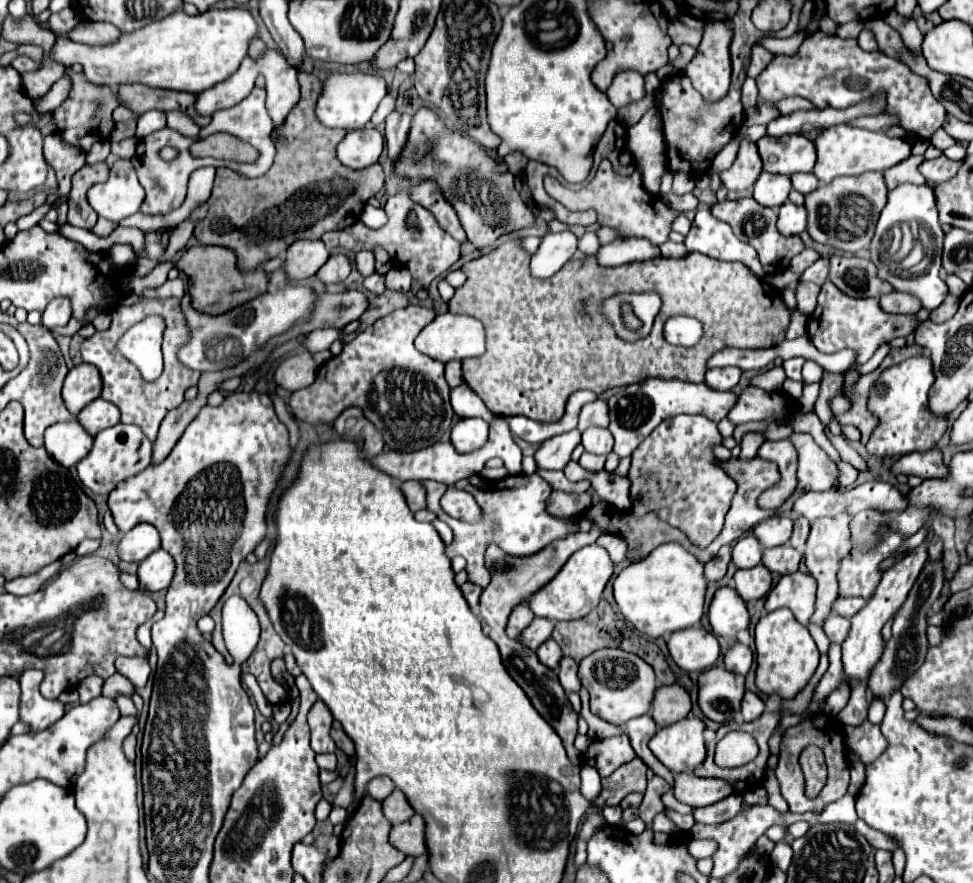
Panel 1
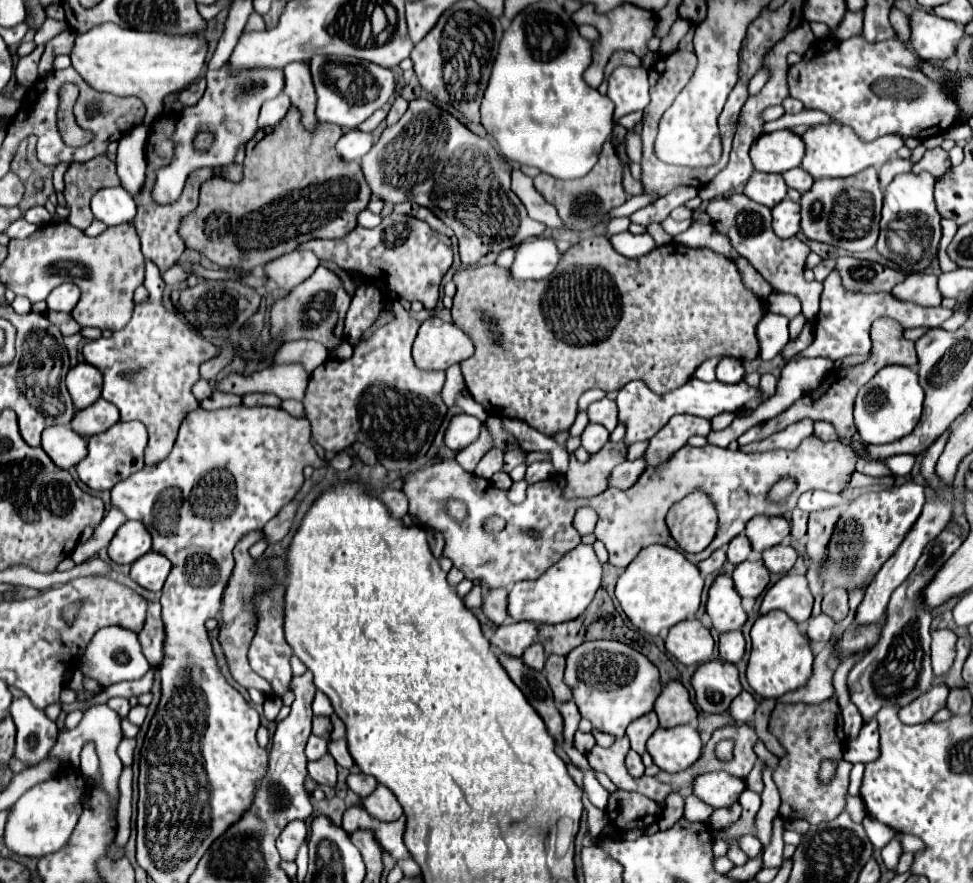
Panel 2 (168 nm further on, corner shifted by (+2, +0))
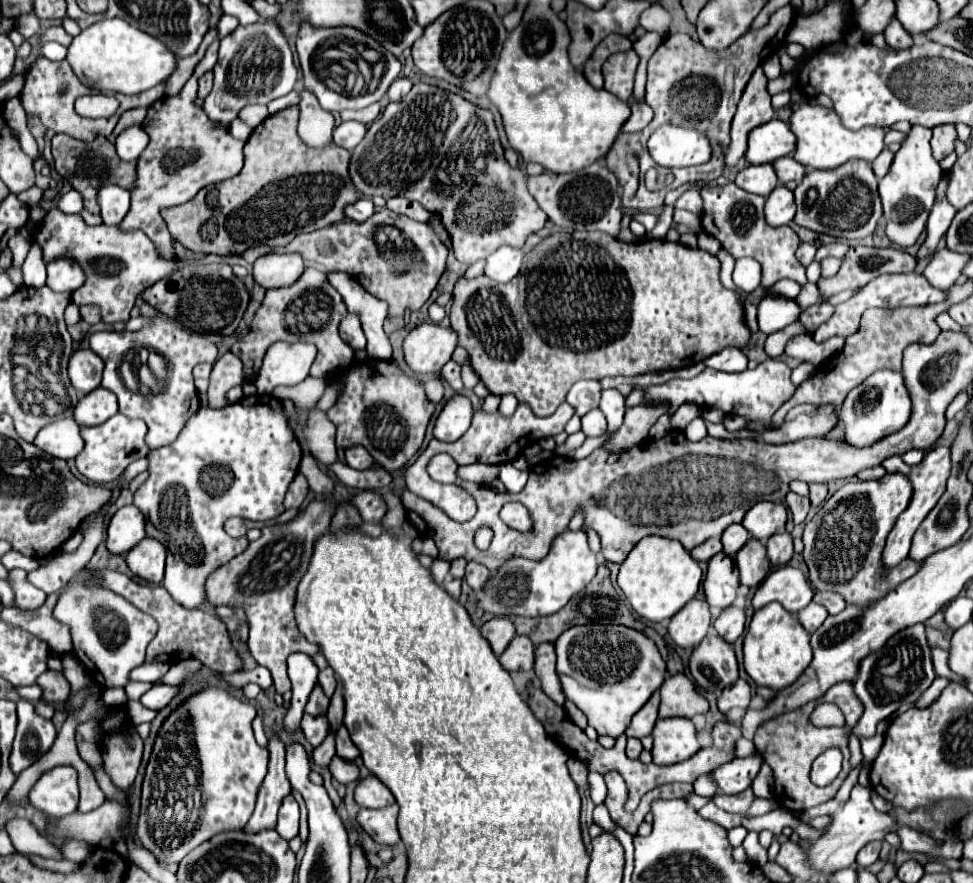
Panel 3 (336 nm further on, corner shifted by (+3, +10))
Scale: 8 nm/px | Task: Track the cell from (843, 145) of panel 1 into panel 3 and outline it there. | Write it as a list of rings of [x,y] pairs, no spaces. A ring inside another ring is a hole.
[[[805,103],[793,109],[789,117],[789,129],[797,137],[797,145],[793,153],[795,161],[799,161],[805,167],[813,167],[813,169],[835,169],[837,165],[843,165],[843,161],[849,161],[849,159],[873,161],[883,151],[885,131],[881,127],[863,127],[859,131],[845,129],[839,123],[837,113],[821,105]]]

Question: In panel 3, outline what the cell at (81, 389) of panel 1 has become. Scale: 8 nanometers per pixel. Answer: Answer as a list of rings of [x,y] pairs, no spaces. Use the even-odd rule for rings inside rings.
[[[91,349],[75,351],[69,361],[69,379],[77,389],[77,395],[83,397],[99,387],[103,373],[103,361]]]

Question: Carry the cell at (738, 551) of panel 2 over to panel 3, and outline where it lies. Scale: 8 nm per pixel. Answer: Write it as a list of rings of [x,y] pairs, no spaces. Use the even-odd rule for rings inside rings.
[[[731,525],[723,531],[723,537],[721,537],[721,543],[723,543],[723,551],[729,555],[729,557],[735,557],[737,551],[747,543],[749,539],[749,533],[743,525]]]

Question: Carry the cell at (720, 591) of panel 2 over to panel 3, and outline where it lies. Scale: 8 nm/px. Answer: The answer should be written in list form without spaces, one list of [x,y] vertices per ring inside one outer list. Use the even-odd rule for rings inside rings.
[[[717,553],[707,563],[707,575],[703,581],[705,599],[713,609],[725,609],[735,601],[739,587],[739,571],[735,561],[725,553]]]

